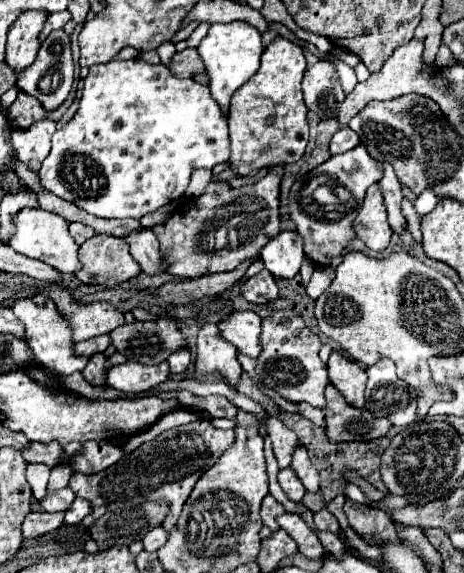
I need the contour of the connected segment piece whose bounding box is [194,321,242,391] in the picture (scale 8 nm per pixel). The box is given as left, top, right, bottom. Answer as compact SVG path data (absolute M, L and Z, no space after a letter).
M202 321L196 341L196 361L194 361L196 373L220 373L232 391L236 391L236 385L240 381L242 365L238 363L238 351L234 345L226 343L222 337L218 337L216 325Z

